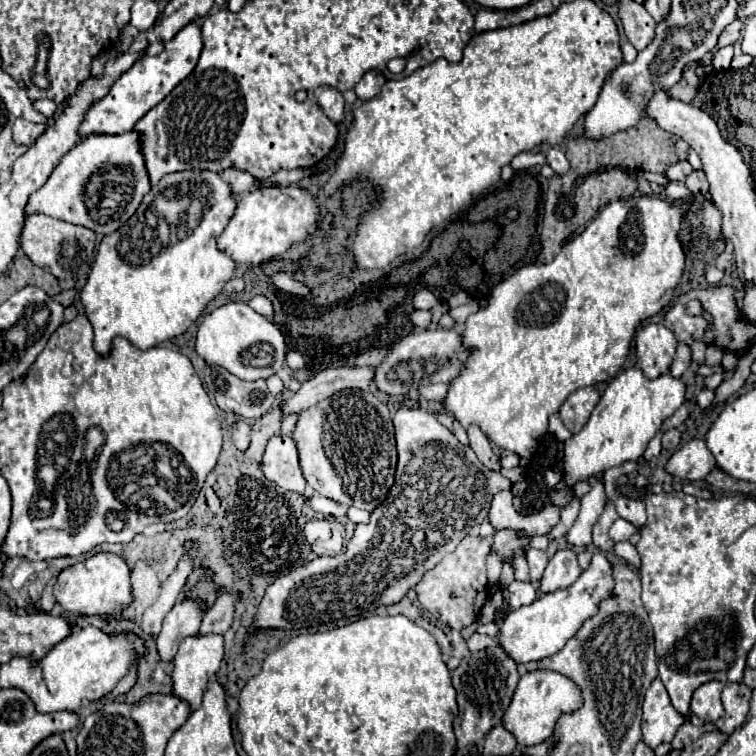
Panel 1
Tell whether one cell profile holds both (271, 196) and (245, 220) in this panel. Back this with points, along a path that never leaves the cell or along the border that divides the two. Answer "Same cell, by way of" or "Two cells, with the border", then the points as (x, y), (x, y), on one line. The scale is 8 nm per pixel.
Same cell, by way of (265, 215)

